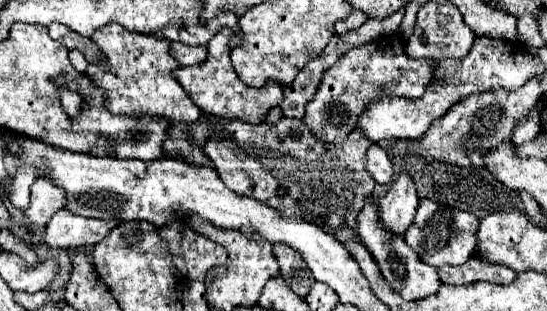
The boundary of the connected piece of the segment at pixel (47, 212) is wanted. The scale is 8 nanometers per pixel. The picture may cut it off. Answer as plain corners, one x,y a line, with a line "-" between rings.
37,177
31,189
29,209
21,211
23,223
31,227
45,227
51,221
53,213
61,209
65,209
65,193
61,193
61,189
57,189
57,185
49,181
49,177

